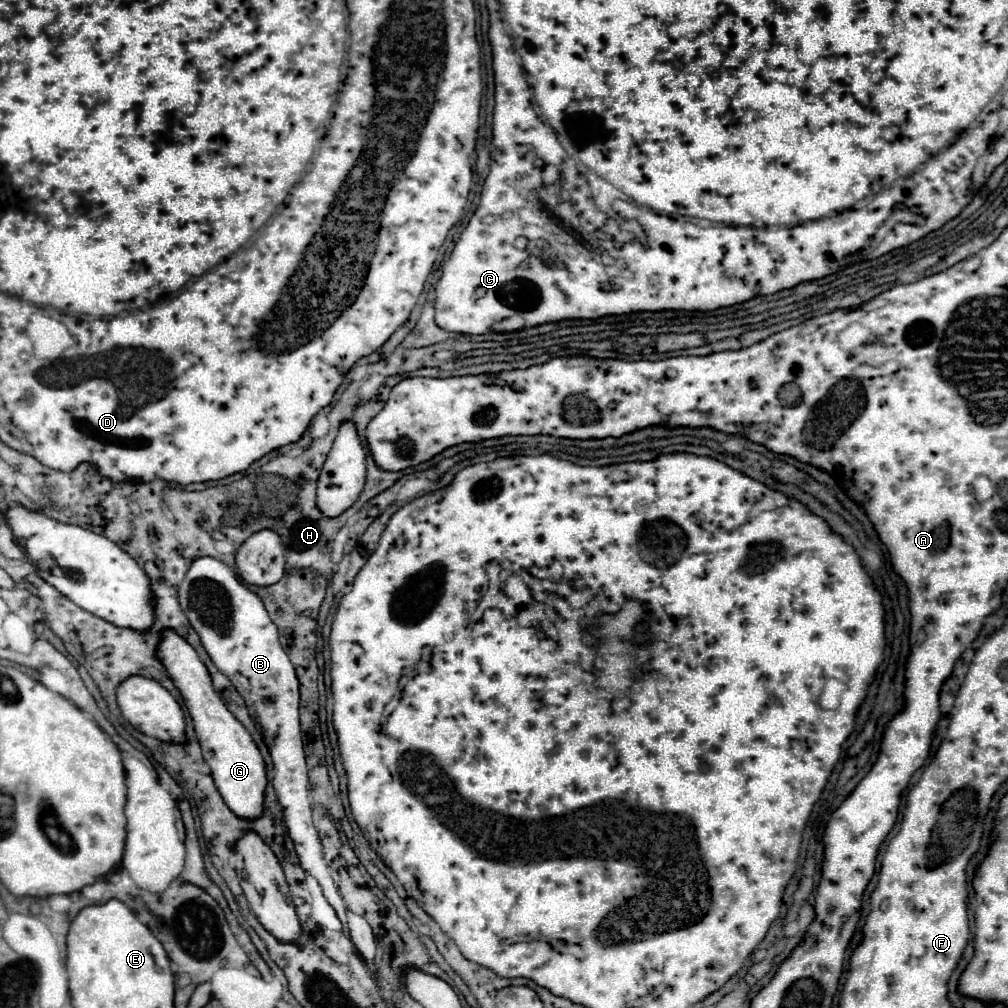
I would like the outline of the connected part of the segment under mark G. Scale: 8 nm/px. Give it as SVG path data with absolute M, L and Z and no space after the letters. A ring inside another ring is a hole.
M164 628L164 644L160 644L160 660L164 660L168 676L172 676L172 682L176 684L188 706L204 760L224 802L240 818L258 818L262 814L264 802L266 768L252 736L242 726L242 722L232 716L232 712L226 708L218 692L214 690L210 672L196 654L196 650L172 628Z

